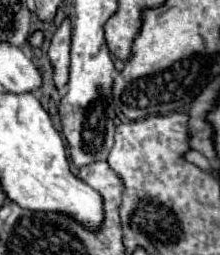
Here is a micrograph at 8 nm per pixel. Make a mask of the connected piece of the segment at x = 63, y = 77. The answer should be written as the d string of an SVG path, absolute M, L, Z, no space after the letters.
M64 18L64 22L58 26L56 34L52 36L50 48L48 48L48 60L54 70L54 86L62 90L68 82L68 64L70 64L70 38L72 38L72 24Z

